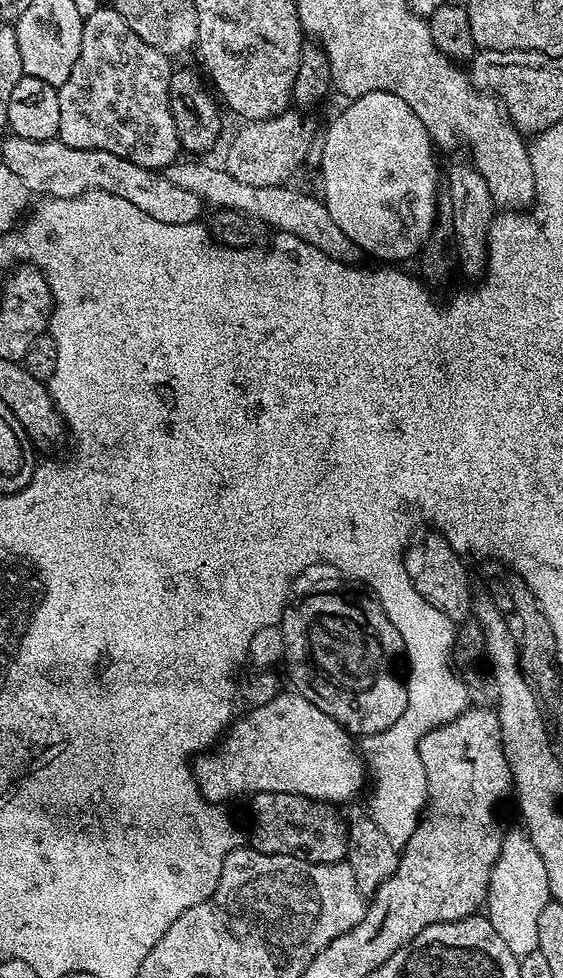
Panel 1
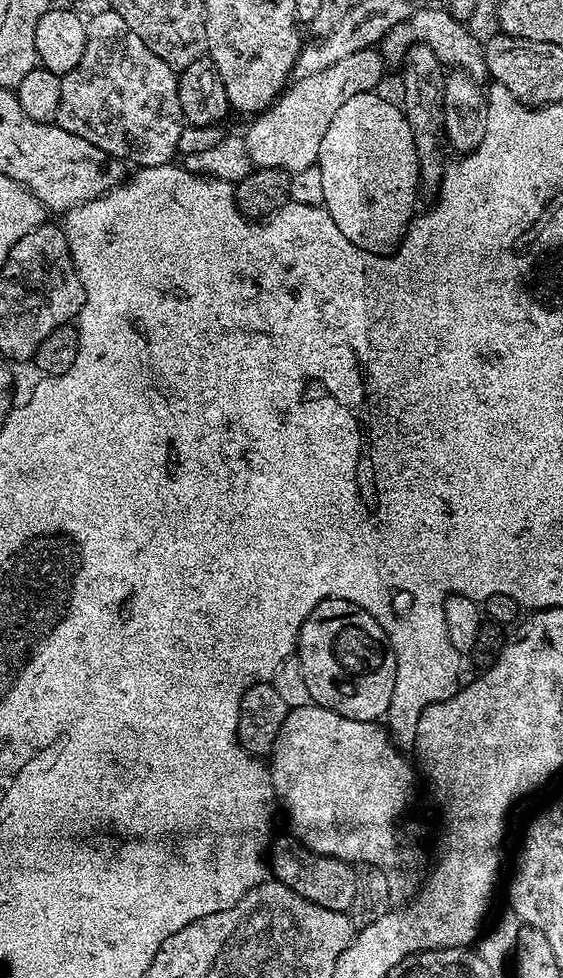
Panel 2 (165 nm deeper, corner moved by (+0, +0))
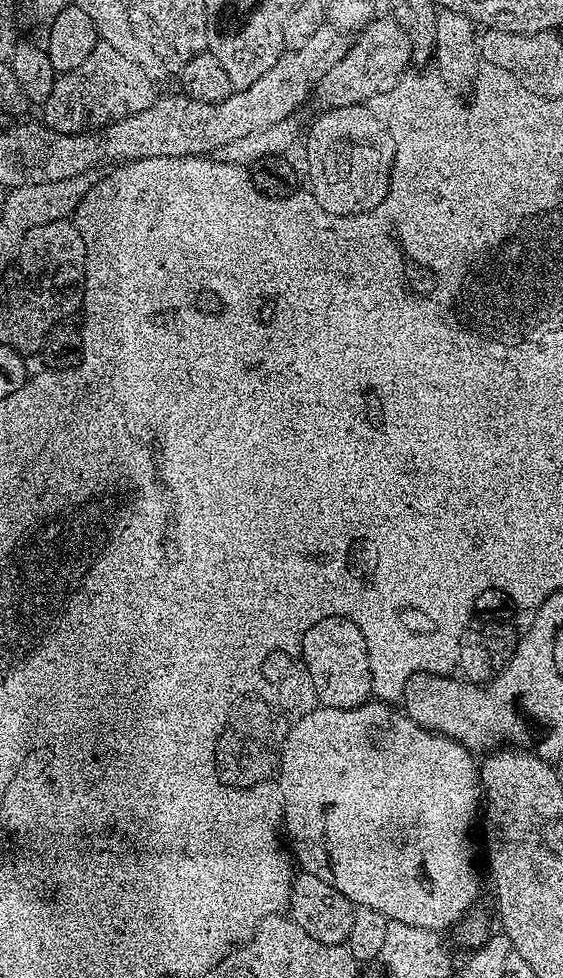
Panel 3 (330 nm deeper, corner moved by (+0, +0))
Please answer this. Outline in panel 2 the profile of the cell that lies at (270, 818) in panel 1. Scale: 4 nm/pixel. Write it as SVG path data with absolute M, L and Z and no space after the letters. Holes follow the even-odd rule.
M295 838L287 839L271 841L271 875L290 890L294 890L294 894L298 894L326 910L351 913L358 879L357 869L344 860L311 852Z

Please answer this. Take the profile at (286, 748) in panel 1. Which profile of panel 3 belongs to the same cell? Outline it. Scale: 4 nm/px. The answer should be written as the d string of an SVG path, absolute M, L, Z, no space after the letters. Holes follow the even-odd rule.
M383 702L359 704L356 708L325 708L317 706L310 714L295 721L284 733L284 745L280 751L279 799L284 801L283 831L292 843L291 855L303 871L330 882L334 890L342 890L350 902L360 908L378 910L391 922L397 920L411 928L424 928L428 932L443 933L443 928L451 929L473 911L480 896L480 876L472 865L472 823L476 811L482 808L480 787L480 765L477 757L458 742L440 736L415 724L403 711Z

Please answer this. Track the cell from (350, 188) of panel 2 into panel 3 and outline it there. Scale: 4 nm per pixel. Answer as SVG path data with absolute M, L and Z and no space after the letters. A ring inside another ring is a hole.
M364 104L330 108L319 113L321 116L312 124L308 132L308 184L312 196L330 214L353 216L359 212L369 212L386 198L388 177L393 175L394 142L384 129L384 123Z

